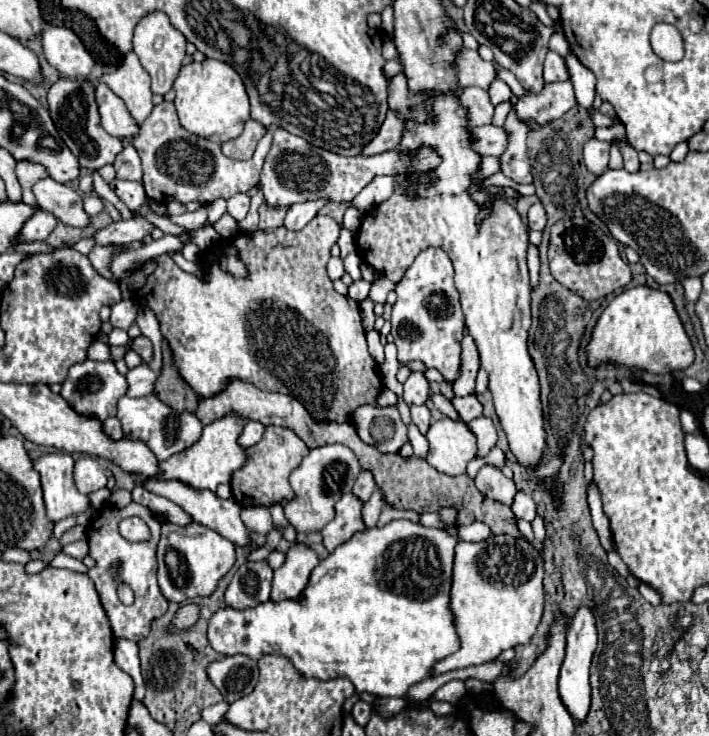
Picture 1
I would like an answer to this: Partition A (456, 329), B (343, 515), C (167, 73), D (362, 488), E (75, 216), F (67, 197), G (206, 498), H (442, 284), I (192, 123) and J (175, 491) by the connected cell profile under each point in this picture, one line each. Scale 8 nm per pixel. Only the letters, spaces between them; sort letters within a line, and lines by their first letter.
A H
B
C
D
E F
G J
I

